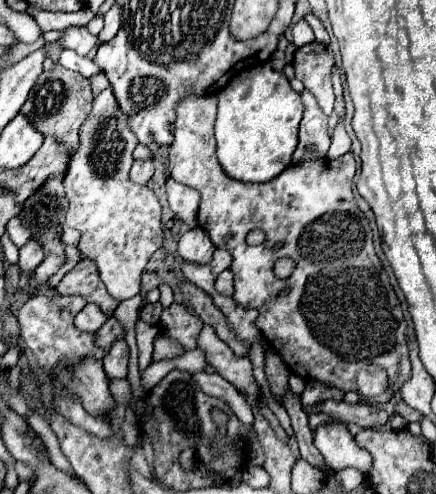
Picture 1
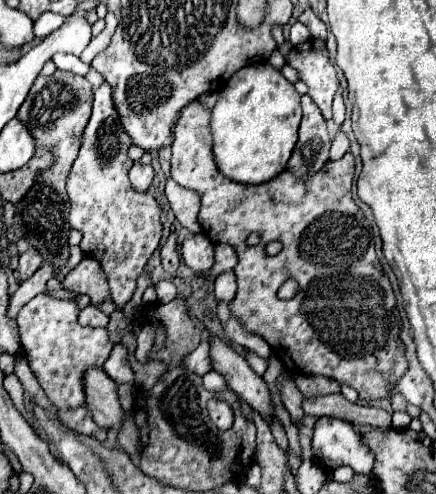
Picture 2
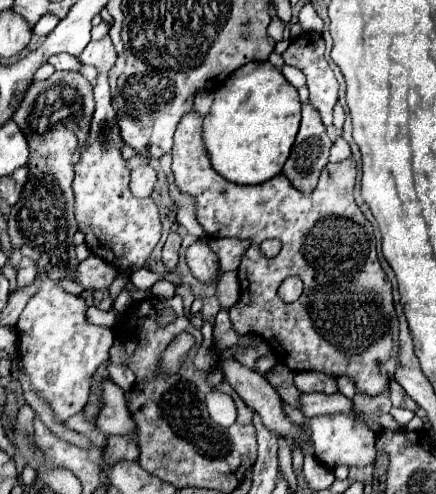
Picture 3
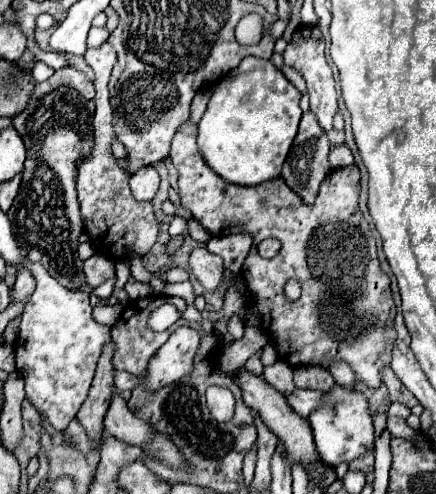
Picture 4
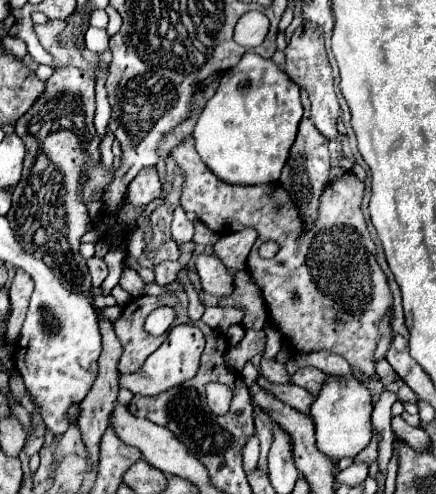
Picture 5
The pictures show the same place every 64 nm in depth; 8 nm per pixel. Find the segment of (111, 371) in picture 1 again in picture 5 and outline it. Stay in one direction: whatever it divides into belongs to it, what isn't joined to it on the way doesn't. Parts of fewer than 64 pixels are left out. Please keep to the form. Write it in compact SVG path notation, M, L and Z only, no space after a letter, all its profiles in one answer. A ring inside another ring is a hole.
M192 324L174 326L170 330L168 338L164 340L164 344L152 356L148 356L148 360L140 372L120 376L120 388L128 388L134 394L154 396L154 394L160 394L172 386L178 386L196 374L202 350L204 350L204 334L200 332L198 326L192 326Z

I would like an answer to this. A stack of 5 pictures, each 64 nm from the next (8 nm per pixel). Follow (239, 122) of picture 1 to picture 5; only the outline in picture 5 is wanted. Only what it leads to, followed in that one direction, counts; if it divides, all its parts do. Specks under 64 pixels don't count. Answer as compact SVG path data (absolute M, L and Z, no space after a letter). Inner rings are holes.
M248 52L236 68L224 72L216 94L206 102L196 126L194 142L202 162L216 172L224 182L230 184L266 184L276 182L288 158L290 146L294 144L298 124L302 120L302 102L300 88L294 84L286 72L282 72L272 60Z

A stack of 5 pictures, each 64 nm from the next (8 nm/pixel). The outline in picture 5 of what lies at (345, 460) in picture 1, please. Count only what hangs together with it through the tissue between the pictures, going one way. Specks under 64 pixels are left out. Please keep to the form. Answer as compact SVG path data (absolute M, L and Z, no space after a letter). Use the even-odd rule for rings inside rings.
M328 378L328 384L320 390L316 404L310 408L310 418L316 426L316 444L330 460L338 462L342 458L354 458L360 454L372 440L374 430L370 422L372 404L370 392L356 378Z

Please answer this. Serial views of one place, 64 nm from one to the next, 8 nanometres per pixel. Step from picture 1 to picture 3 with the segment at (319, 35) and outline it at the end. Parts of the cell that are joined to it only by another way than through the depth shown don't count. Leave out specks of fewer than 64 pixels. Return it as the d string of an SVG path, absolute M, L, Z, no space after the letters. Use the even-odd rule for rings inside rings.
M310 2L300 10L300 26L306 32L318 32L318 34L322 34L322 26L324 26L322 18L316 14L316 10L312 8Z

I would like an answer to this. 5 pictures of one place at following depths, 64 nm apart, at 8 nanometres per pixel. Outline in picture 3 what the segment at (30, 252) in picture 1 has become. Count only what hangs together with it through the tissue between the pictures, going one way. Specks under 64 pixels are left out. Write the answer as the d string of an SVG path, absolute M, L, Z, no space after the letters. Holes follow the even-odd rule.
M24 256L20 260L20 266L18 266L18 286L28 286L32 284L32 280L36 278L36 272L38 272L38 262Z

